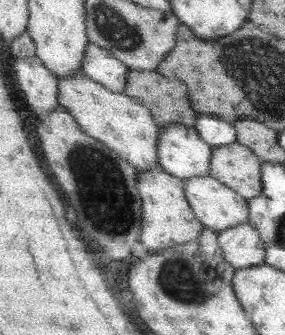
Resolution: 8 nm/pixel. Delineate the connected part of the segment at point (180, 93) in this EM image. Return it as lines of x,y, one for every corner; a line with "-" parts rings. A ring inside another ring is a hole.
129,69
123,93
139,98
145,107
153,110
153,117
160,127
170,123
184,123
191,127
194,127
196,124
199,113
192,106
186,84
182,84
178,80
170,80
170,78
166,78
157,70
152,72

